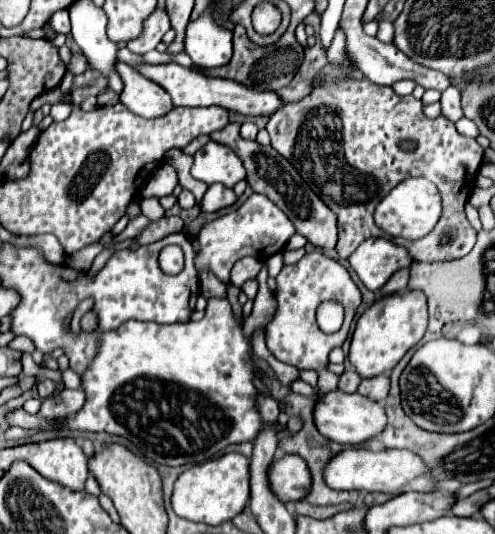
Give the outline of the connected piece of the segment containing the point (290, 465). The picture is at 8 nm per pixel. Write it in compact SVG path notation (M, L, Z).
M285 455L269 467L269 487L283 501L301 501L311 487L311 473L299 455Z

